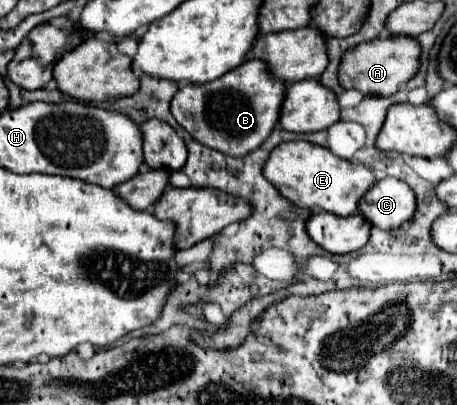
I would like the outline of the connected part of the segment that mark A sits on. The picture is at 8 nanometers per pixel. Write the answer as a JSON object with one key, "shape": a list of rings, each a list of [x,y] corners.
{"shape":[[[377,37],[373,41],[357,45],[355,49],[345,51],[339,67],[339,81],[345,89],[359,89],[365,95],[393,95],[397,93],[399,85],[405,85],[409,79],[415,77],[415,73],[419,71],[419,57],[421,45],[415,37]]]}

